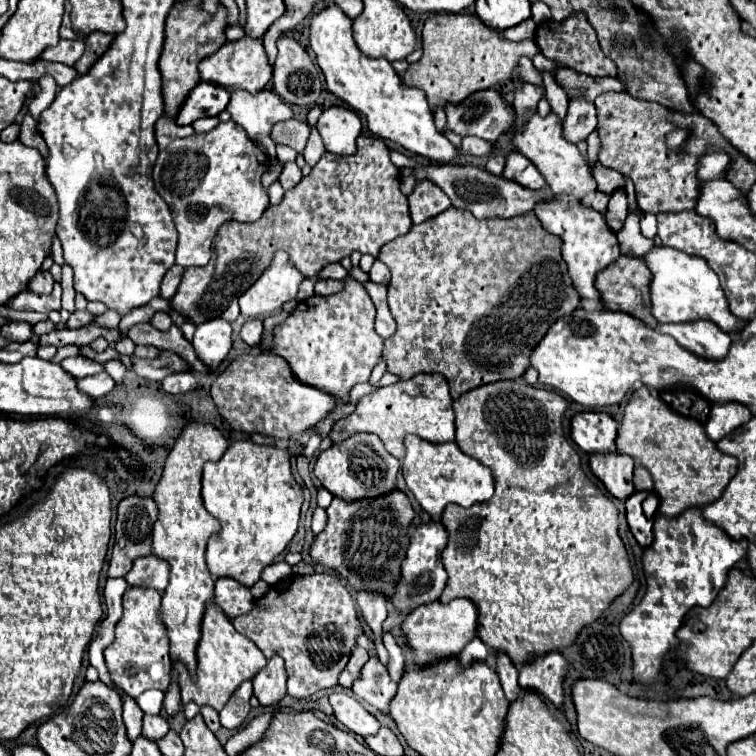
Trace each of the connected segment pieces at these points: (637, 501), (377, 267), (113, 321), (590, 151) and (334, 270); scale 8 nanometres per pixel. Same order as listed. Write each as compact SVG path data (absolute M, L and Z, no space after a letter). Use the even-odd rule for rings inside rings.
M635 492L627 500L627 522L629 522L629 528L635 536L635 540L643 548L647 548L653 542L653 520L649 520L641 508L641 504L647 496L649 496L649 492Z
M375 260L375 262L373 262L373 268L371 268L371 272L369 272L369 278L371 278L373 282L377 282L377 284L389 284L391 272L389 272L389 268L387 268L381 260Z
M107 310L107 312L103 312L101 316L95 316L95 318L93 318L93 322L103 324L103 328L105 328L105 326L107 326L107 328L115 328L115 326L119 324L119 320L121 320L121 316L119 316L117 312L113 312L113 310Z
M594 130L588 136L587 145L588 145L587 154L589 157L589 166L591 166L591 169L593 169L598 158L598 153L601 149L601 143L596 130Z
M333 262L333 264L329 264L323 272L321 272L321 276L323 278L335 278L335 280L343 280L345 276L347 276L347 270L339 264L339 262Z

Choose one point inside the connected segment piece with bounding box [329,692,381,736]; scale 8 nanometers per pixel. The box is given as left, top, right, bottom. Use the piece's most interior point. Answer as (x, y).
(348, 711)

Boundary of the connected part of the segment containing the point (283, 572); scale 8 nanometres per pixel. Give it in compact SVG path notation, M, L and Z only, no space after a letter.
M273 562L263 570L261 580L269 584L277 584L279 580L287 580L287 576L291 576L291 566L287 562Z

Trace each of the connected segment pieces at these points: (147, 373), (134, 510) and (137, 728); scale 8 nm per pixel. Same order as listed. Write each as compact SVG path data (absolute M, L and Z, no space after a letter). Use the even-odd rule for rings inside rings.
M159 350L159 356L153 360L141 360L135 356L131 356L131 360L133 360L133 370L137 372L137 376L147 380L161 382L163 378L173 376L175 372L191 372L191 368L187 368L187 364L183 364L183 360L175 356L175 352Z
M127 496L117 506L117 526L115 526L115 546L109 560L109 576L125 576L131 564L139 556L151 554L151 530L157 518L157 504L147 496Z
M125 696L123 698L123 722L127 726L127 736L131 742L141 734L141 718L143 718L143 710L139 708L137 700L131 696Z

